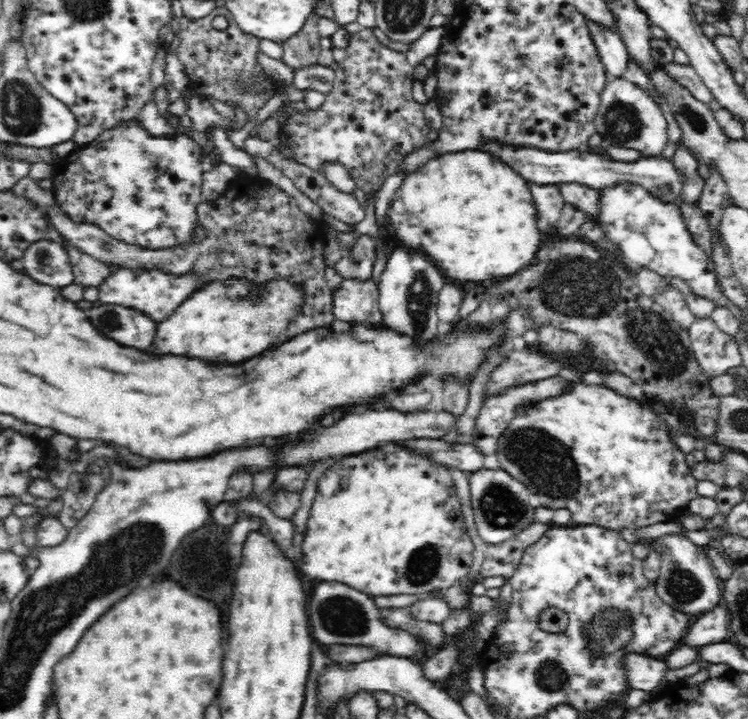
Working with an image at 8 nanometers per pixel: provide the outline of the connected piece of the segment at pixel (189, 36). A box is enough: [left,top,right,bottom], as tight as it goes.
[177,7,264,118]

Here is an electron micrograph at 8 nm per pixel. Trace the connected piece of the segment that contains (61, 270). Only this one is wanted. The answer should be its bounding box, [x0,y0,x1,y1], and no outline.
[24,240,73,286]

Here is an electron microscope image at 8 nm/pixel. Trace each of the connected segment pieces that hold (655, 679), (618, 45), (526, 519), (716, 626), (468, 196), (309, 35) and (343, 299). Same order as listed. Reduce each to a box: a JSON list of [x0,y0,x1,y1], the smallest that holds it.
[[625,653,668,692],[586,17,629,78],[470,469,535,545],[685,605,732,644],[387,148,540,284],[279,12,321,72],[330,274,382,322]]

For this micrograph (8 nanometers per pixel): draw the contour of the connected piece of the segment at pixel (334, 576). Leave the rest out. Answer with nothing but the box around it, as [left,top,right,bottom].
[298,445,474,597]

